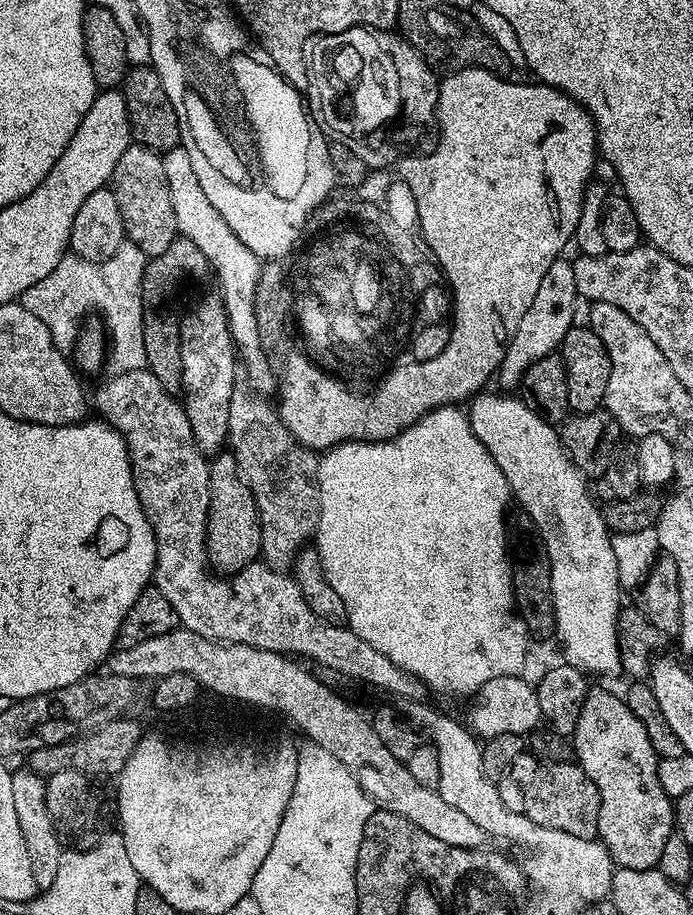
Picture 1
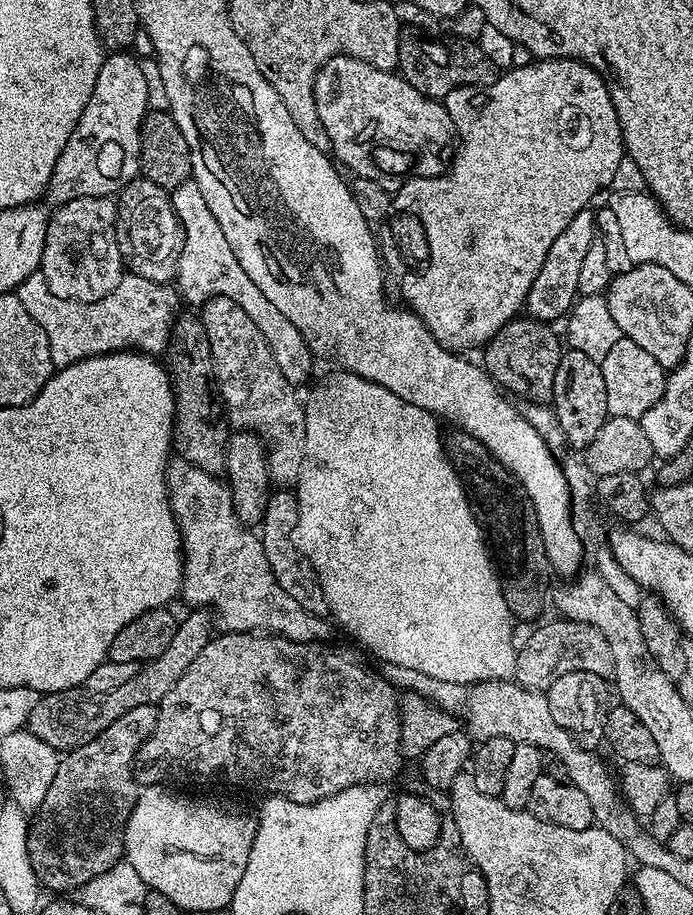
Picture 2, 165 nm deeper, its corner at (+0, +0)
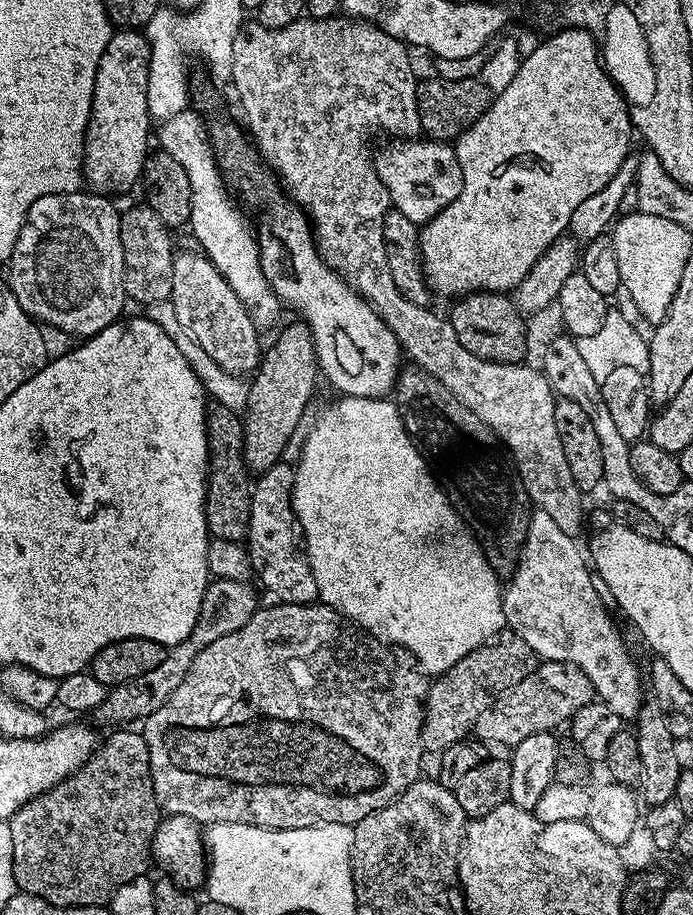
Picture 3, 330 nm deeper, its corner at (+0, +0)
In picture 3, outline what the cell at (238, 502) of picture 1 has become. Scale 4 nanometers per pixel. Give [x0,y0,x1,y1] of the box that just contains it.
[242,322,318,474]

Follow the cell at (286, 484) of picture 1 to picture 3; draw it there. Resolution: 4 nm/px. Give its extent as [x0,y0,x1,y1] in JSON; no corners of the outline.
[171,251,262,377]

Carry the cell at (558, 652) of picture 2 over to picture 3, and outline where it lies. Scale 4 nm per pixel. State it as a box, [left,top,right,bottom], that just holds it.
[474,660,594,746]

